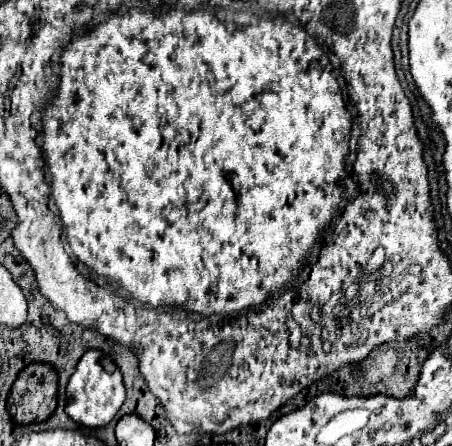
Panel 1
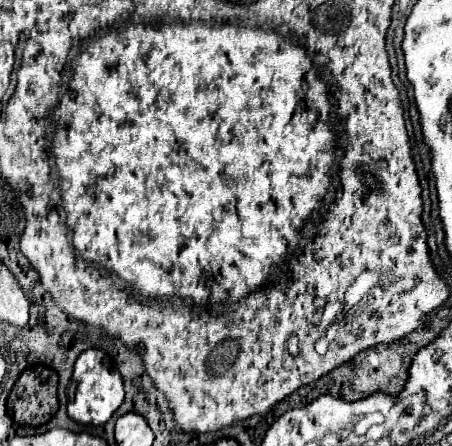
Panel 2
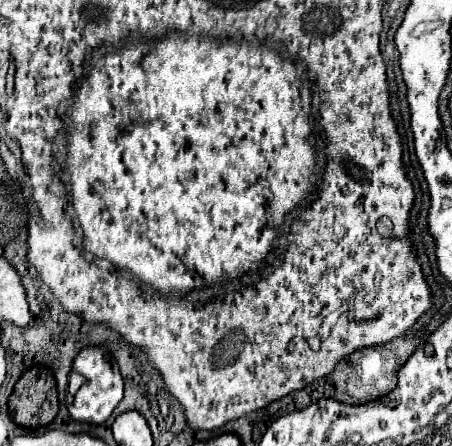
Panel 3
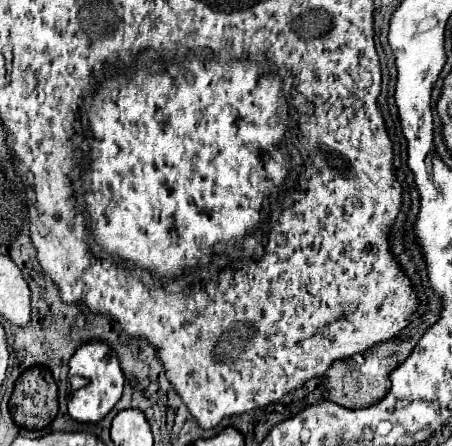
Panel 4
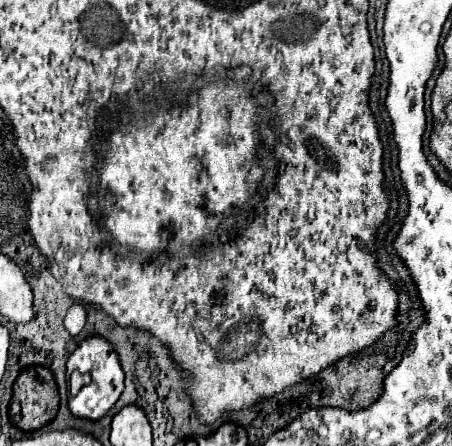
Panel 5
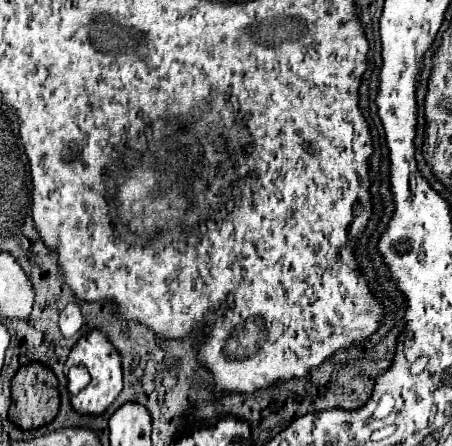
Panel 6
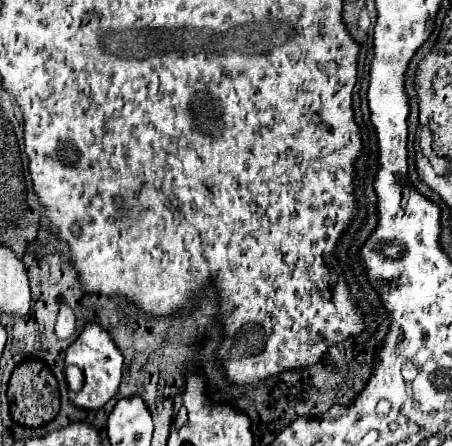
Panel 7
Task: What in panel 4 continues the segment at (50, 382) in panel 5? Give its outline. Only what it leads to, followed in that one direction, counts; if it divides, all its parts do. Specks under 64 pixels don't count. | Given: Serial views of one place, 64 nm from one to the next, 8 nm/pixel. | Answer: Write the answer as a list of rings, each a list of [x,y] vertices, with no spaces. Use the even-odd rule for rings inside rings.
[[[28,368],[16,380],[10,414],[12,420],[26,430],[42,430],[54,420],[58,414],[58,388],[48,368]]]

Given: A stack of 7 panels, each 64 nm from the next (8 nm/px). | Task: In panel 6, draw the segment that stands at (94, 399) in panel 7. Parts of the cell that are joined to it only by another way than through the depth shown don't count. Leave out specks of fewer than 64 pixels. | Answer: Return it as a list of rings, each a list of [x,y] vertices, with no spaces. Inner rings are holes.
[[[92,330],[86,334],[84,340],[78,340],[78,344],[72,348],[72,352],[66,360],[66,366],[84,366],[92,376],[90,384],[84,390],[80,390],[76,396],[70,398],[72,408],[80,414],[100,416],[116,400],[116,396],[122,392],[120,354],[116,352],[116,348],[110,344],[110,340],[100,330]]]

